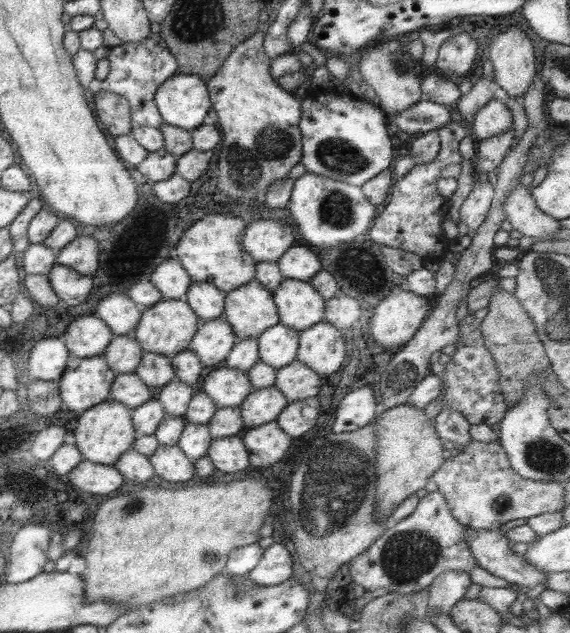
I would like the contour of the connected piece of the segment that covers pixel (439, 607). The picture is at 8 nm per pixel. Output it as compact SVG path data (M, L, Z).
M451 569L441 571L428 586L426 610L431 610L433 614L449 614L449 610L455 602L459 602L469 584L469 574L466 572Z

